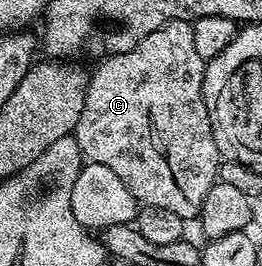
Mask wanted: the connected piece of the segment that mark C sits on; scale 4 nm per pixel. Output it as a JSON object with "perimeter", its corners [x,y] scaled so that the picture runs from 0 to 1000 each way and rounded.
{"perimeter":[[[653,75],[588,113],[588,128],[557,128],[527,173],[401,214],[366,259],[347,259],[313,444],[298,444],[282,500],[309,590],[359,617],[420,624],[538,771],[618,774],[618,789],[649,789],[710,835],[744,831],[771,759],[786,759],[786,729],[802,729],[802,699],[828,688],[847,590],[817,534],[779,380],[786,226],[756,211],[729,86]]]}

